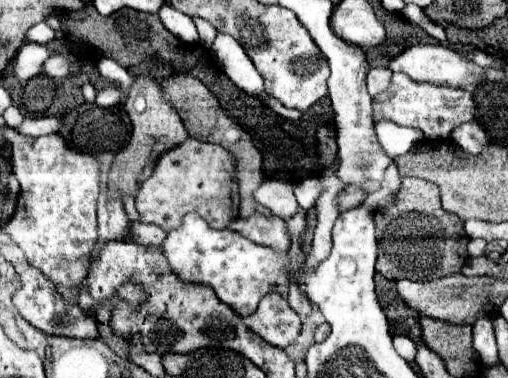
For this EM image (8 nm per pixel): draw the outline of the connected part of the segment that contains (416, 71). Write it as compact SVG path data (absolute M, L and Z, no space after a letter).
M415 44L409 46L407 50L403 50L399 56L395 56L389 62L389 70L391 72L403 72L407 74L411 80L415 82L431 82L431 84L441 84L441 86L451 86L451 88L467 88L471 84L477 84L483 78L483 68L467 62L465 58L461 58L457 52L443 48L441 44Z

